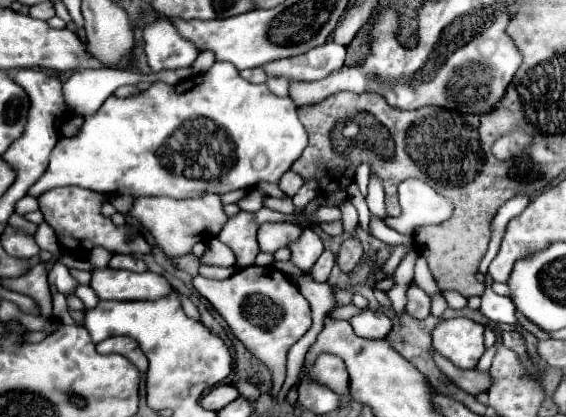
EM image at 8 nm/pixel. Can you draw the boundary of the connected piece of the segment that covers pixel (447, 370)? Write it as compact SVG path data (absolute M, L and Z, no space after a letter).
M434 353L434 361L436 367L450 379L454 381L460 389L464 389L470 395L478 395L478 393L488 393L492 387L492 375L490 371L460 371L458 367L450 365L450 361L444 361L442 357L438 357L438 353Z

